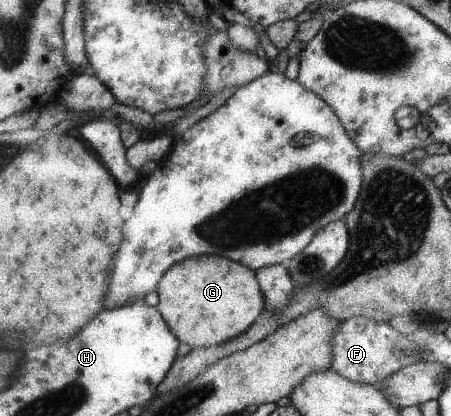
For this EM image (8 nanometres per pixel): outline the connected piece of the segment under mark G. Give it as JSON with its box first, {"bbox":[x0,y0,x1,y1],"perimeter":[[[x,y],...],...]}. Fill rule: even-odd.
{"bbox":[156,255,266,349],"perimeter":[[[216,255],[186,258],[185,261],[178,262],[166,272],[156,292],[160,300],[157,307],[162,311],[166,322],[169,322],[178,340],[192,346],[193,349],[215,347],[230,342],[244,334],[266,309],[266,297],[261,282],[258,282],[257,271],[241,262]]]}

